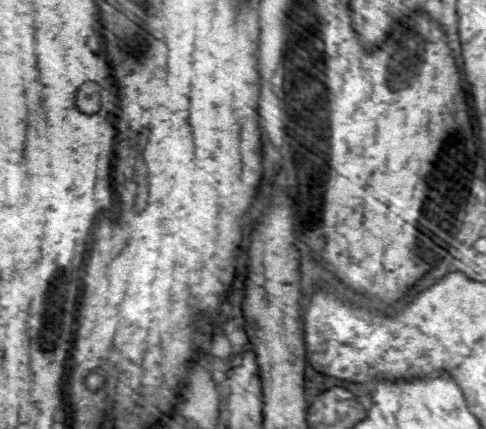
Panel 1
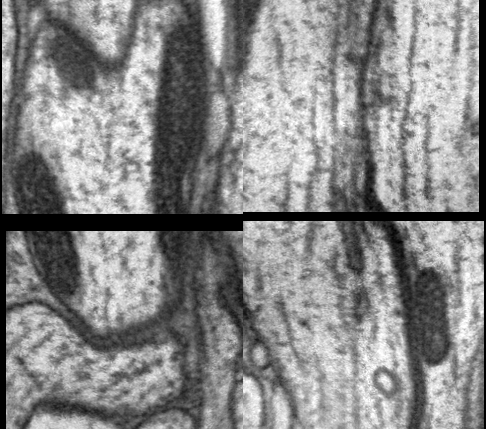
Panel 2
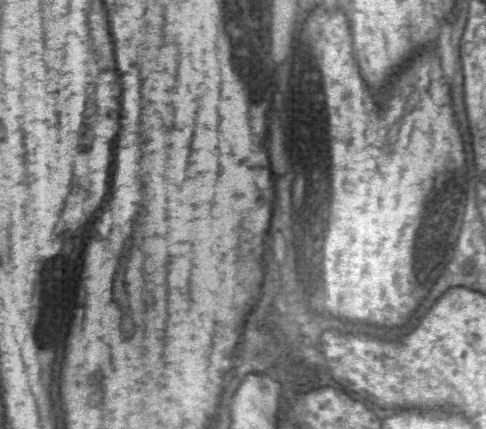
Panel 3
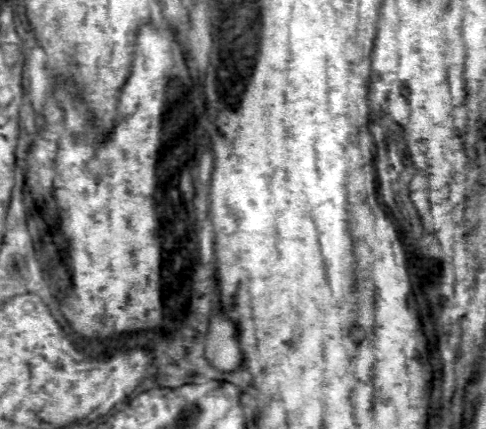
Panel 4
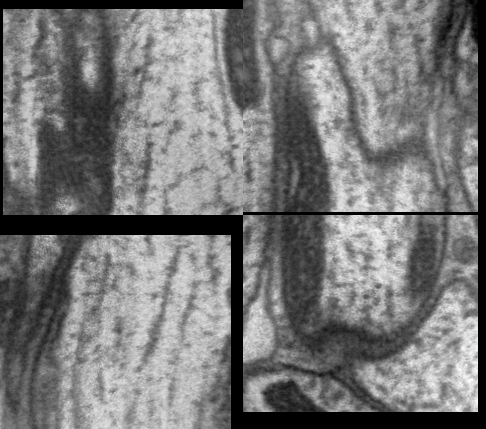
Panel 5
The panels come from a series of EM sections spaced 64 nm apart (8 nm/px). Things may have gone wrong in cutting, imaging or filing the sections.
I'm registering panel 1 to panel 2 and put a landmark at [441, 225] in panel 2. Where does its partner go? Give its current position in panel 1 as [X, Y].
[44, 216]

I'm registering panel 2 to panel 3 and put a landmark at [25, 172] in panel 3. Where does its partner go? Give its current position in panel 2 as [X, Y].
[450, 170]

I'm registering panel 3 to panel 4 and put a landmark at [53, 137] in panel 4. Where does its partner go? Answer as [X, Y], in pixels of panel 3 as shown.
[432, 137]

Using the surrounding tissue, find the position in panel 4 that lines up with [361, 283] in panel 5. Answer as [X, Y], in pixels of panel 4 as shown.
[120, 305]

